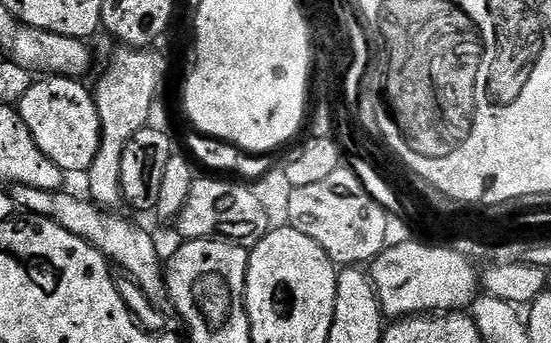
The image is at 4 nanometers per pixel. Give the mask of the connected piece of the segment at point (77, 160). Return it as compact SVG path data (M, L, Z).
M68 76L35 79L28 94L24 94L22 101L16 105L16 111L24 118L24 126L28 126L36 146L40 146L45 156L56 162L56 166L66 174L85 173L100 150L100 114L93 91L82 83L81 79Z

